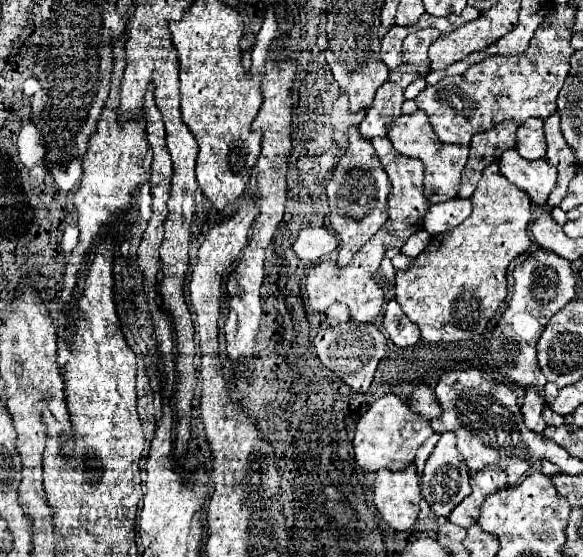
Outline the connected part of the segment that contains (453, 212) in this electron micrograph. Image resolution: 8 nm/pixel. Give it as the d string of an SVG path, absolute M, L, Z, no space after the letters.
M450 199L444 203L430 205L424 215L424 229L430 235L444 233L450 227L460 225L466 217L470 217L470 211L472 211L470 199Z

